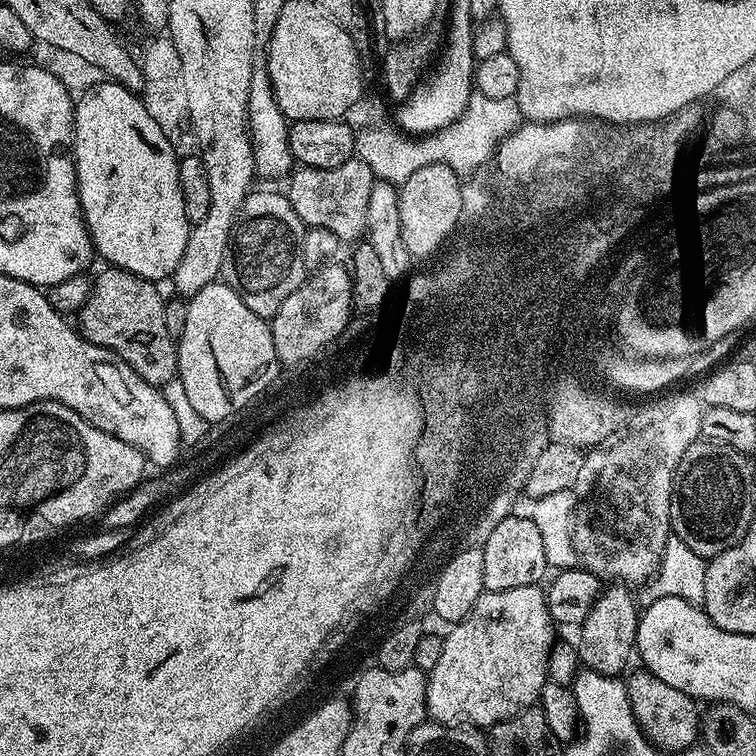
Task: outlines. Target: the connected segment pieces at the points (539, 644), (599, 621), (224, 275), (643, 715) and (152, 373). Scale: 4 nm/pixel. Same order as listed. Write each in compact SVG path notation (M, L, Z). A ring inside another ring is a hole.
M540 584L514 586L514 590L497 592L485 590L478 602L474 602L466 619L453 623L449 628L452 629L444 636L438 666L427 673L426 702L428 716L433 721L450 725L459 722L464 726L491 726L526 711L539 701L541 690L549 683L548 661L552 658L552 645L558 640L548 609L548 598Z
M623 582L609 583L592 604L584 623L579 625L580 663L587 671L597 672L603 676L619 677L620 671L634 660L638 607L636 608L636 600L632 597L632 592L633 589Z
M253 190L242 202L236 220L232 223L228 249L222 258L220 280L229 284L238 294L238 298L242 298L242 302L246 302L250 310L254 310L254 314L265 318L275 316L278 306L282 306L284 299L294 294L294 290L298 290L298 286L304 283L306 269L300 253L300 243L304 237L305 227L298 214L294 214L294 206L290 206L287 195L280 193L279 196L276 192Z
M639 670L632 677L627 677L628 701L634 710L634 718L645 736L656 745L664 749L665 753L683 753L684 749L693 747L702 732L702 712L697 701L691 696L682 694L682 690L674 690L670 682L662 682L654 673Z
M108 266L103 270L105 272L94 276L90 294L84 305L80 307L78 313L80 335L86 337L94 346L102 346L118 354L118 358L122 358L122 362L126 362L126 366L130 366L130 370L134 370L134 374L141 376L147 384L163 386L166 382L177 379L178 344L166 330L166 318L164 317L166 300L165 297L160 297L160 292L156 289L159 287L151 280L144 280L120 268Z

